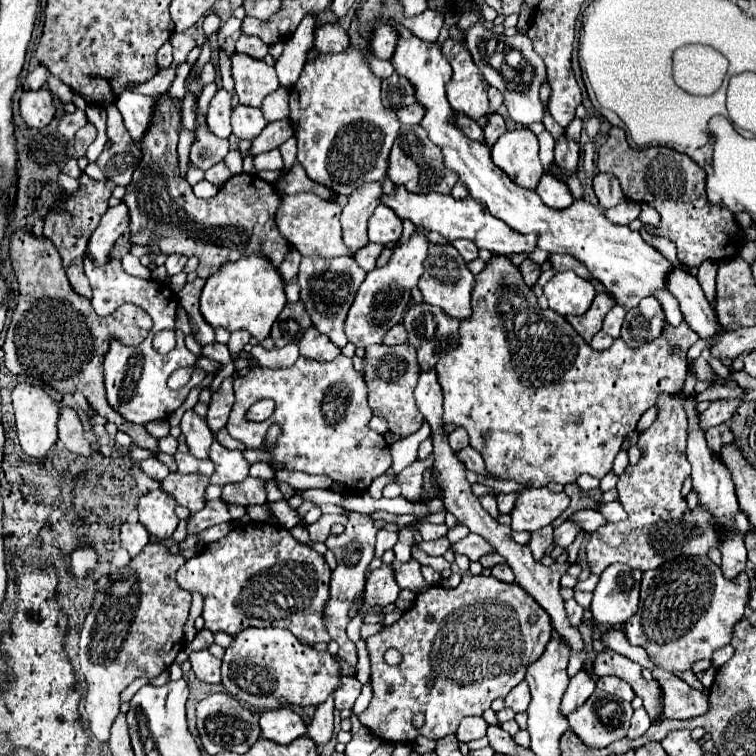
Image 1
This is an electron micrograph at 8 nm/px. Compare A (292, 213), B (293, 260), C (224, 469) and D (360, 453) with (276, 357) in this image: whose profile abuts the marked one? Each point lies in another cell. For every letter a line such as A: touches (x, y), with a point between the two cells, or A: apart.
A: apart
B: apart
C: apart
D: touches (279, 368)

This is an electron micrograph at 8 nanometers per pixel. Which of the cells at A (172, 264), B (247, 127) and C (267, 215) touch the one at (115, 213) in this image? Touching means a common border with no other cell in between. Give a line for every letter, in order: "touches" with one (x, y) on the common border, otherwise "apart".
A: apart
B: apart
C: touches (129, 214)

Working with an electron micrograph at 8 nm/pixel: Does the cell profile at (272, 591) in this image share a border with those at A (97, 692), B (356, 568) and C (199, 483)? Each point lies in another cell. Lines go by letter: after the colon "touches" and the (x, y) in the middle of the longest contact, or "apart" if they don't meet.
A: touches (177, 582)
B: touches (324, 607)
C: apart

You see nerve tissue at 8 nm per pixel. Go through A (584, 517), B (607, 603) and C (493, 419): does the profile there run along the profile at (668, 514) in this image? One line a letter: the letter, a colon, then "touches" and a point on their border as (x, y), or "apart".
A: touches (598, 527)
B: touches (621, 563)
C: touches (659, 395)

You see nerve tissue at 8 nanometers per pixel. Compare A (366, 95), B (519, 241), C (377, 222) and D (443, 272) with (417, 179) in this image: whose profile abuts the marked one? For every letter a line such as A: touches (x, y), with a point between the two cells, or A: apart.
A: touches (391, 148)
B: touches (422, 193)
C: apart
D: apart

